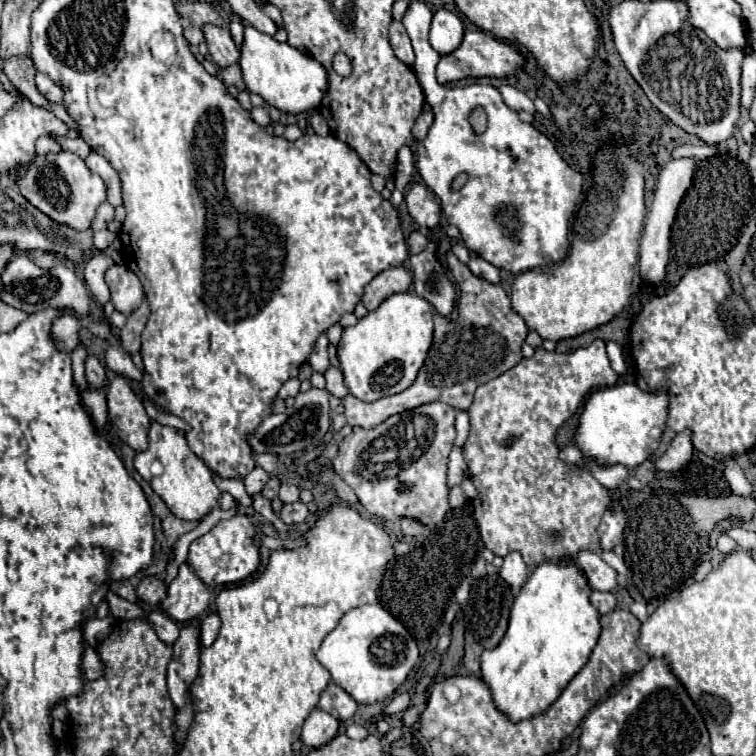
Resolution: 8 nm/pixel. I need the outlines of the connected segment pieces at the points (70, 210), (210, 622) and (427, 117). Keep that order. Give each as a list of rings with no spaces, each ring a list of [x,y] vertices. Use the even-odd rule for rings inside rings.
[[[61,151],[57,155],[37,155],[31,165],[27,165],[25,175],[15,177],[21,195],[39,211],[49,215],[53,221],[73,227],[75,231],[91,229],[97,207],[107,199],[107,187],[103,179],[89,171],[85,161],[75,153]]]
[[[217,613],[205,617],[201,621],[201,627],[199,627],[199,631],[201,631],[201,647],[209,647],[217,639],[219,629],[221,629],[221,619],[219,619]]]
[[[425,110],[422,111],[412,129],[412,133],[416,141],[421,141],[426,137],[429,127],[431,127],[433,120],[434,115],[432,112]]]

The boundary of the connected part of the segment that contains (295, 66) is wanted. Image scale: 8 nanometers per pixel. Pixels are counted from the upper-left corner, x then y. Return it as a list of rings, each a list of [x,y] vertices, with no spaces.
[[[251,25],[245,27],[239,65],[249,93],[261,95],[269,105],[291,115],[317,107],[327,91],[327,73],[321,63],[317,63],[311,55],[297,51],[289,43],[277,43],[271,35],[261,33]]]

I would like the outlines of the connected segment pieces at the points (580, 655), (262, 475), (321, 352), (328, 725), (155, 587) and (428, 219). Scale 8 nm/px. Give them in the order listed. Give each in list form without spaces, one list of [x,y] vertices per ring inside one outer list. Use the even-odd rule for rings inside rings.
[[[563,557],[563,559],[557,559],[557,561],[551,561],[551,559],[545,559],[535,571],[533,575],[527,579],[527,583],[523,585],[521,593],[515,597],[513,601],[513,607],[511,607],[511,617],[509,617],[509,629],[505,633],[505,637],[501,639],[501,643],[497,645],[497,649],[491,649],[491,651],[483,651],[481,655],[481,673],[483,673],[483,681],[491,687],[491,693],[493,693],[493,701],[495,705],[511,719],[511,721],[523,721],[523,719],[529,719],[533,715],[539,715],[543,713],[557,697],[559,693],[563,691],[563,687],[581,671],[581,667],[587,663],[593,647],[597,645],[597,639],[599,639],[599,633],[601,633],[601,625],[599,625],[599,611],[593,607],[591,599],[591,587],[589,587],[589,581],[587,581],[587,575],[581,571],[581,567],[577,565],[577,559],[575,557]]]
[[[255,467],[255,469],[253,469],[253,471],[243,479],[247,493],[249,493],[249,495],[260,493],[269,478],[270,475],[261,469],[261,467]]]
[[[321,333],[317,343],[315,343],[315,349],[309,357],[309,363],[313,367],[313,371],[319,371],[319,373],[325,373],[325,369],[329,367],[329,357],[327,357],[327,345],[329,345],[329,339],[327,339],[327,333]]]
[[[315,709],[311,711],[311,715],[307,717],[303,731],[301,731],[301,741],[307,747],[321,747],[325,743],[329,743],[339,731],[339,719],[335,719],[333,715],[329,715],[327,711]]]
[[[143,577],[143,581],[137,587],[137,597],[143,603],[159,605],[167,595],[167,585],[159,577]]]
[[[417,183],[411,185],[411,189],[405,195],[405,203],[409,207],[409,215],[419,227],[433,229],[435,225],[439,225],[441,205],[429,187]]]

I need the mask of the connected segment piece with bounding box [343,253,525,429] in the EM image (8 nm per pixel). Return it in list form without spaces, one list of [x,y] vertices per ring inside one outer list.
[[[447,253],[447,265],[453,273],[455,285],[459,287],[457,319],[447,321],[439,313],[433,315],[433,343],[415,383],[409,389],[391,397],[377,399],[373,403],[365,403],[353,395],[347,395],[343,399],[343,405],[349,425],[371,429],[395,413],[403,413],[433,401],[449,403],[457,411],[469,411],[475,389],[479,385],[513,369],[523,359],[521,347],[525,343],[525,321],[511,309],[511,301],[501,283],[489,283],[481,277],[475,277],[469,267],[461,263],[453,253]]]

